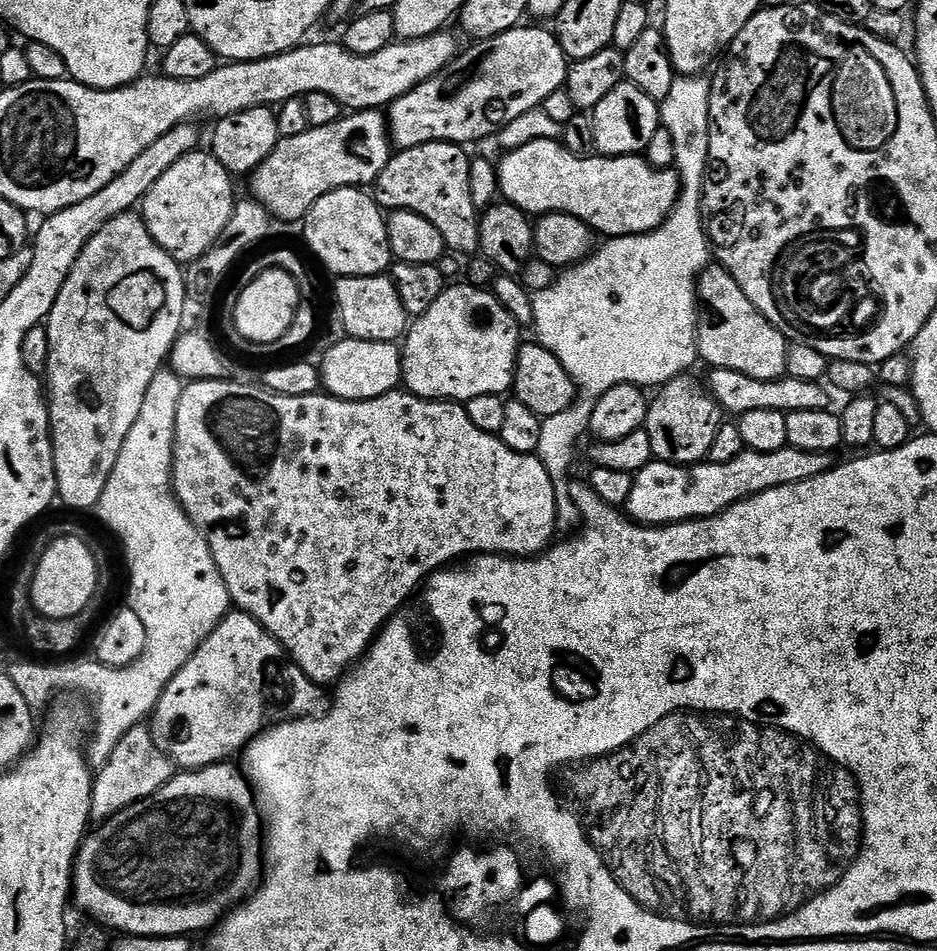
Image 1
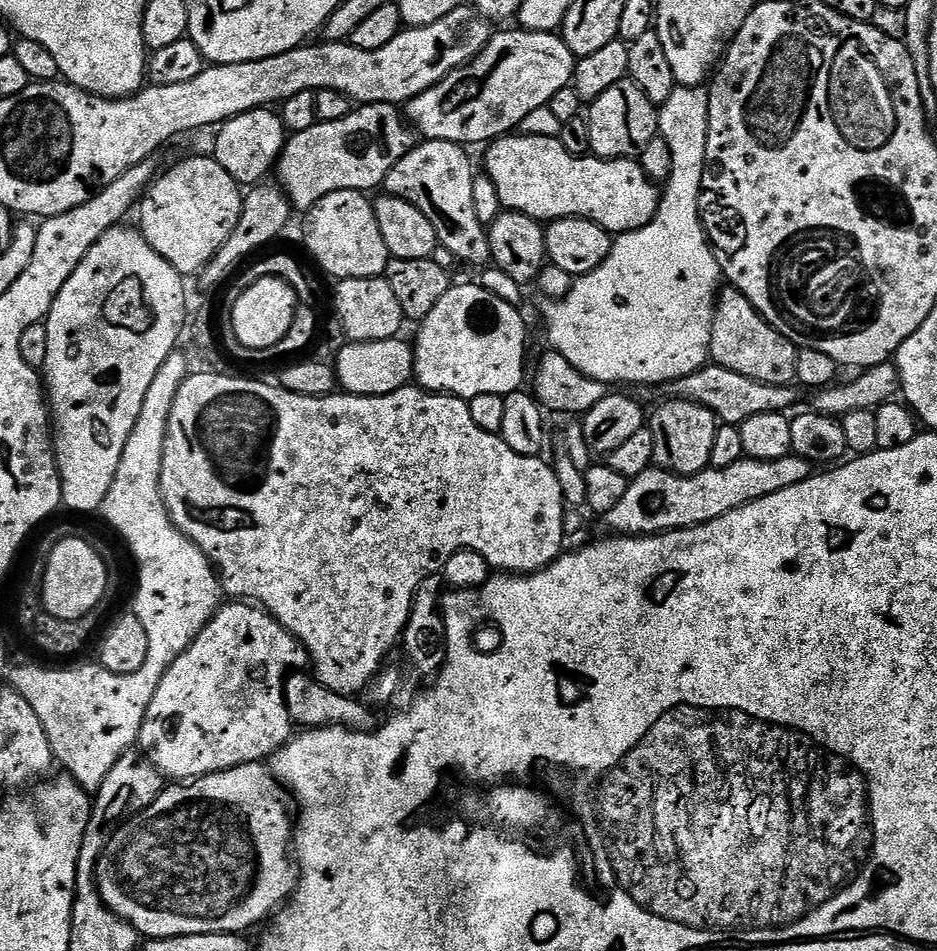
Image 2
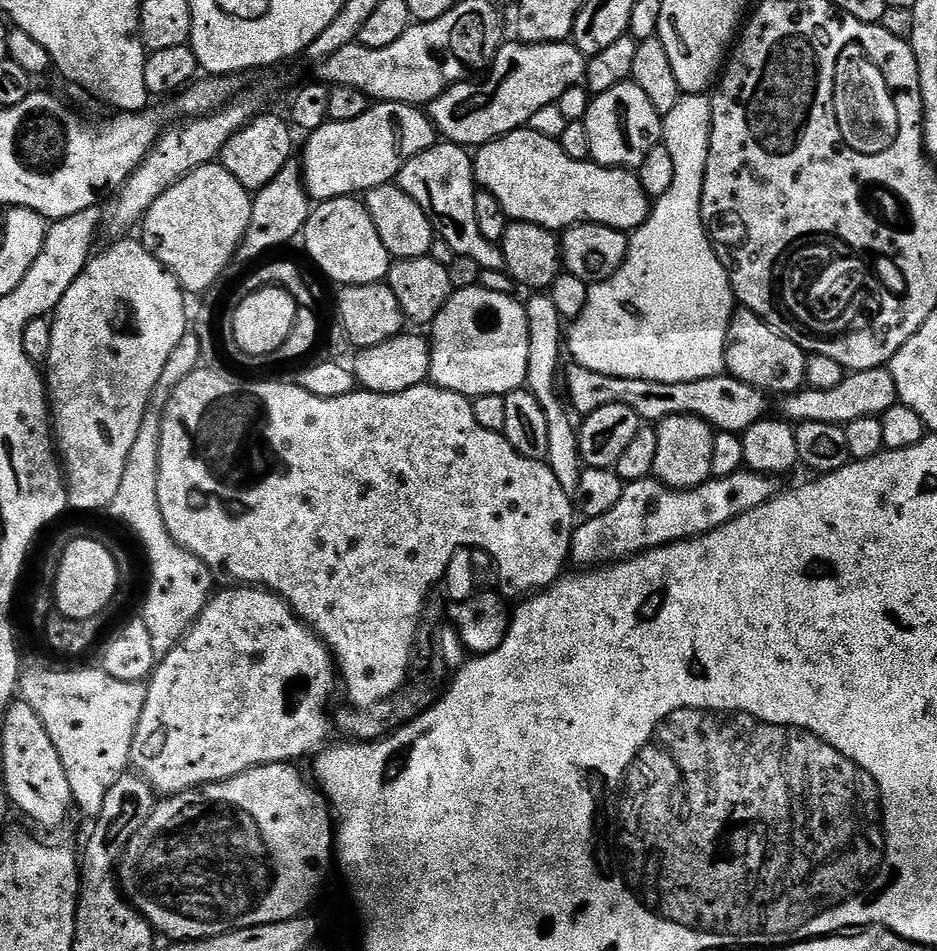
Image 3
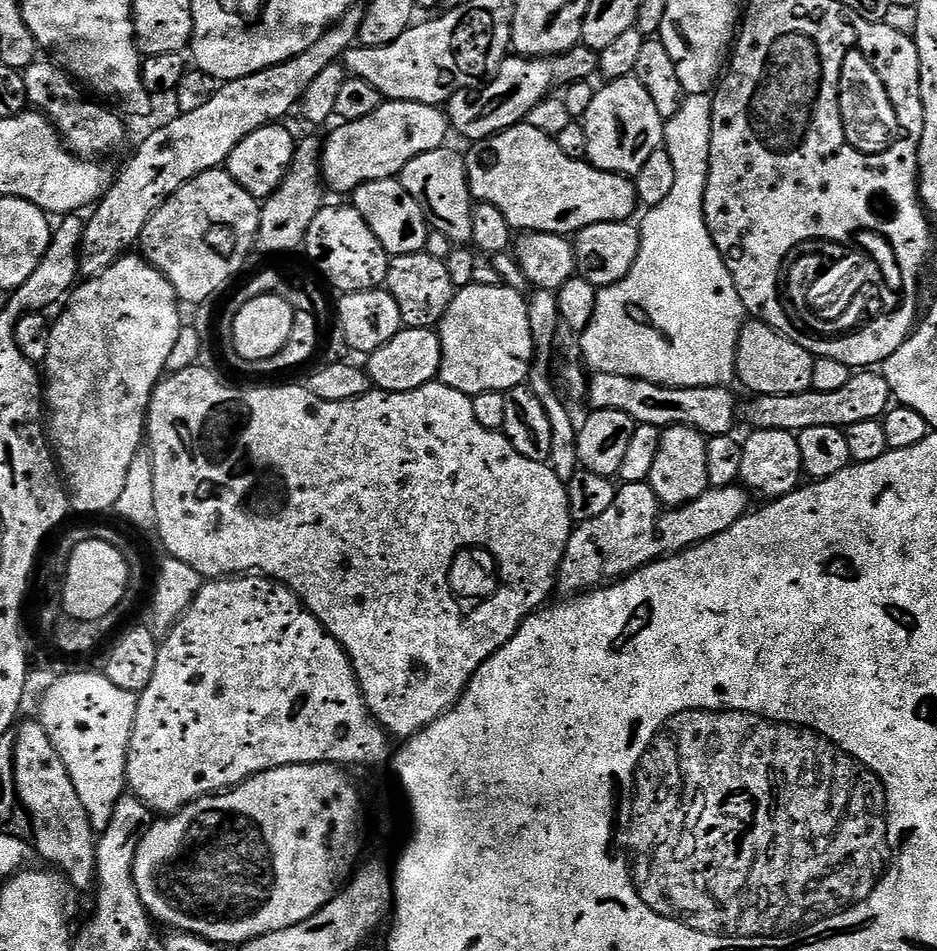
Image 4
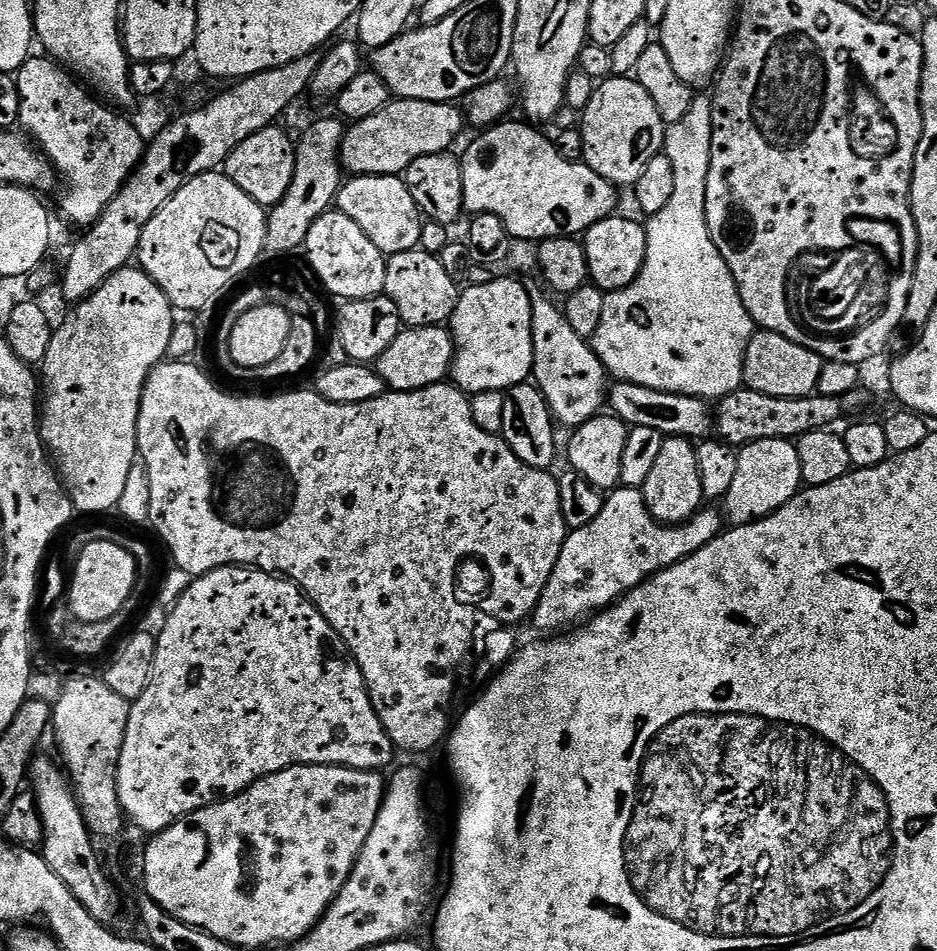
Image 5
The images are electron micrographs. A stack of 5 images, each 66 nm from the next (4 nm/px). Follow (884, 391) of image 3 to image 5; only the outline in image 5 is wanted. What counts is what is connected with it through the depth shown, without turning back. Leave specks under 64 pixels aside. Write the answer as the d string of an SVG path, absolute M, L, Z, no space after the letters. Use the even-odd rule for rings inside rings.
M750 387L739 392L731 392L719 401L714 416L714 428L719 439L733 445L743 446L758 442L762 438L778 438L795 441L807 432L827 429L843 412L860 412L868 404L868 396L863 387L855 388L845 396L821 396L813 394L802 398L774 398L770 394L758 394Z

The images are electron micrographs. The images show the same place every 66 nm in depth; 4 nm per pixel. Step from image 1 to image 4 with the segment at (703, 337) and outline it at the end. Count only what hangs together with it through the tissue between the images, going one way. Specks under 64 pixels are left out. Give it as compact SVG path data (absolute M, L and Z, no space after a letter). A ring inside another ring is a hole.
M752 318L745 323L738 338L736 380L744 383L756 396L802 394L809 391L814 382L814 357L811 352L798 346L798 342Z

